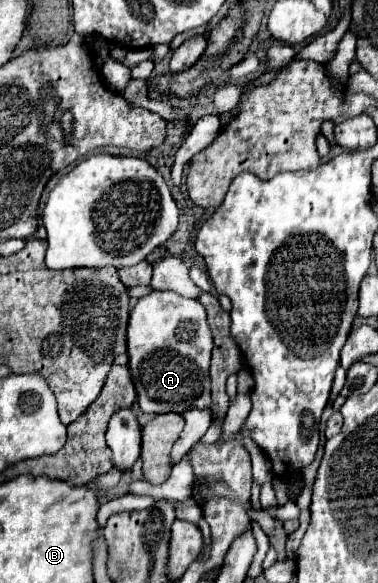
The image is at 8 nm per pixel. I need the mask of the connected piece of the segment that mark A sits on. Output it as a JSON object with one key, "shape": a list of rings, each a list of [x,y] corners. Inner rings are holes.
{"shape":[[[151,290],[139,298],[127,328],[129,370],[143,412],[177,412],[211,406],[209,354],[213,338],[209,334],[207,314],[199,300],[175,292]]]}

